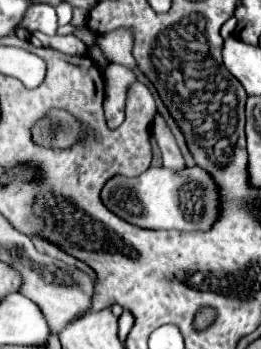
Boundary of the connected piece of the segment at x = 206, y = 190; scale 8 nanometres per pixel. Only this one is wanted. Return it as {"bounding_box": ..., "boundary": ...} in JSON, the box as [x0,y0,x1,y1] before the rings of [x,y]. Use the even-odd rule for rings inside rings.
{"bounding_box":[101,166,217,230],"boundary":[[[149,166],[137,178],[113,176],[101,188],[101,200],[119,218],[141,226],[161,230],[209,230],[217,218],[217,186],[211,176],[199,166],[187,166],[183,170]],[[185,192],[185,198],[181,196]]]}

